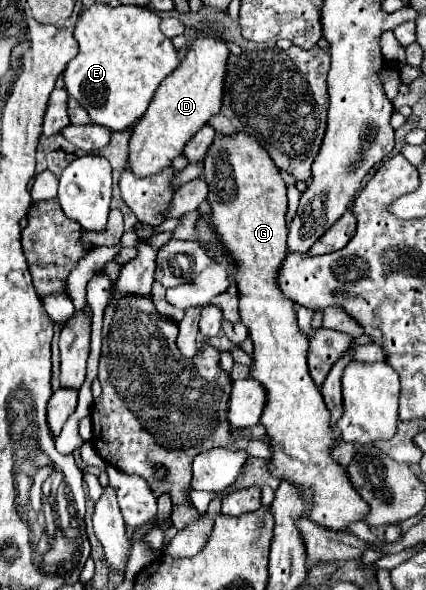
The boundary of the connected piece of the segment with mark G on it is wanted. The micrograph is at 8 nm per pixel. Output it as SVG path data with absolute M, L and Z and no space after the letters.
M229 134L219 136L211 142L205 166L203 166L205 182L209 184L209 204L213 210L213 224L215 230L227 248L227 252L237 260L237 272L235 280L239 286L239 312L241 322L249 328L249 336L253 338L255 352L253 352L253 366L251 366L251 378L259 380L267 390L267 406L261 416L261 424L267 428L267 436L271 436L271 448L273 458L269 462L269 468L275 476L293 482L295 486L313 488L313 508L309 510L309 518L325 528L331 530L347 530L349 522L363 520L369 512L369 506L361 500L361 496L353 490L345 468L339 466L331 458L331 446L335 444L337 432L329 426L329 410L321 398L319 388L309 376L307 368L307 348L309 338L299 332L297 316L295 316L295 304L293 300L285 298L283 292L277 286L277 270L287 254L287 224L285 224L285 212L287 212L287 186L279 174L279 168L271 160L269 152L251 136L247 134Z

